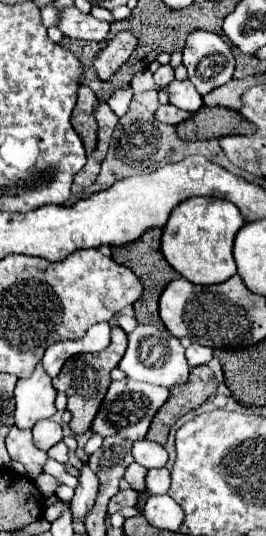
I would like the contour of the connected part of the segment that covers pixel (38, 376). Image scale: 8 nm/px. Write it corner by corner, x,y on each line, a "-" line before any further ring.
42,364
36,366
32,376
20,378
16,384
16,426
32,428
42,418
52,418
56,414
56,388
52,386
52,378
44,374

